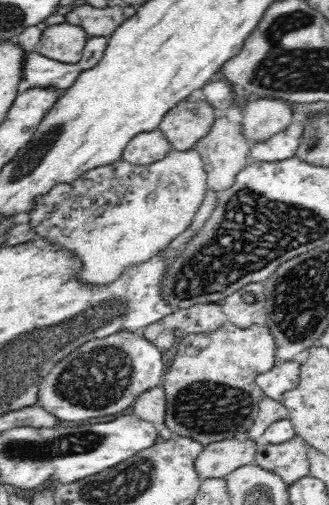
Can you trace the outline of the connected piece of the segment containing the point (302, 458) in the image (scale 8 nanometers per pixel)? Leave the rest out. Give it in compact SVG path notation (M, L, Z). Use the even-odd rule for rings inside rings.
M299 434L280 444L262 442L257 446L254 463L266 471L275 473L291 487L297 480L311 476L308 448L309 445Z

